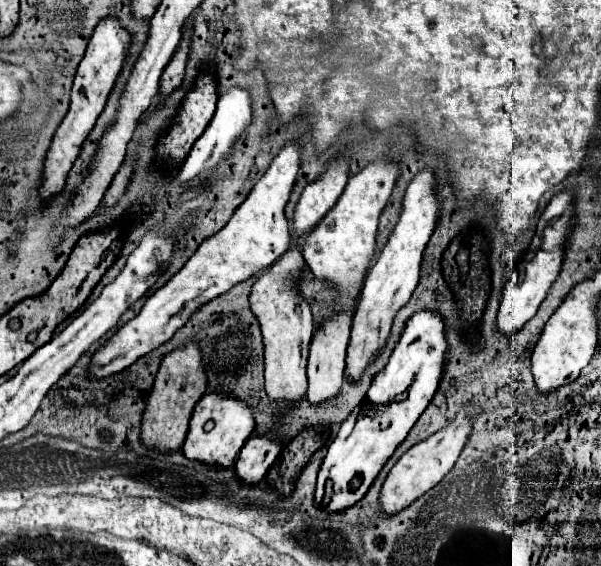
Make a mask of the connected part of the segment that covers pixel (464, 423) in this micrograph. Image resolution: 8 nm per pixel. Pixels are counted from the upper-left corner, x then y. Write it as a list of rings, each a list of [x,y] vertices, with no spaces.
[[[459,413],[451,425],[447,425],[439,433],[431,435],[429,439],[413,445],[389,471],[389,475],[383,483],[381,495],[379,495],[379,511],[387,517],[395,515],[395,513],[403,511],[405,507],[409,507],[413,501],[417,501],[421,495],[425,495],[431,487],[435,487],[455,465],[461,449],[467,443],[469,431],[471,431],[471,419],[467,415]]]

